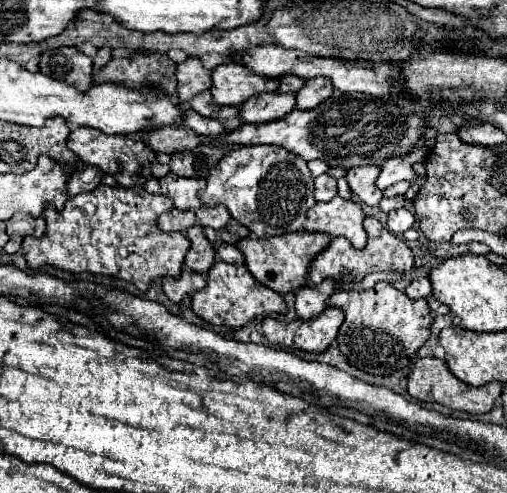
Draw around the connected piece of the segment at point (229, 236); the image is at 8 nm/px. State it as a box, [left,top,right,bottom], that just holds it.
[220,220,250,244]

